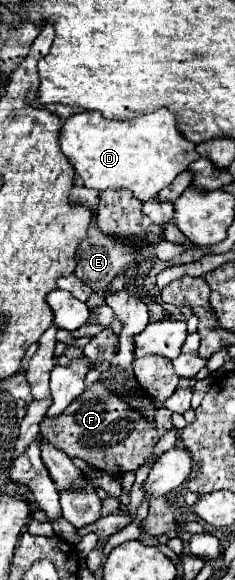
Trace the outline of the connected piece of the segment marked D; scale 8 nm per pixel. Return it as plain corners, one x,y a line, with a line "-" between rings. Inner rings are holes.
160,108
128,120
108,120
100,112
80,112
60,126
60,148
86,188
126,188
138,200
154,198
200,155
176,128
176,116

